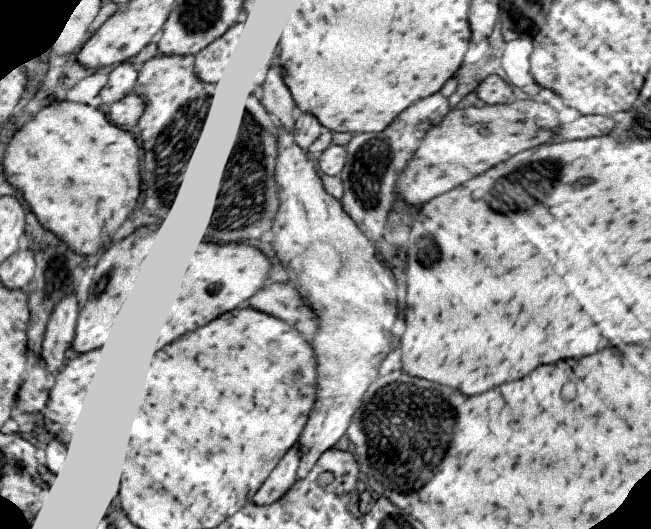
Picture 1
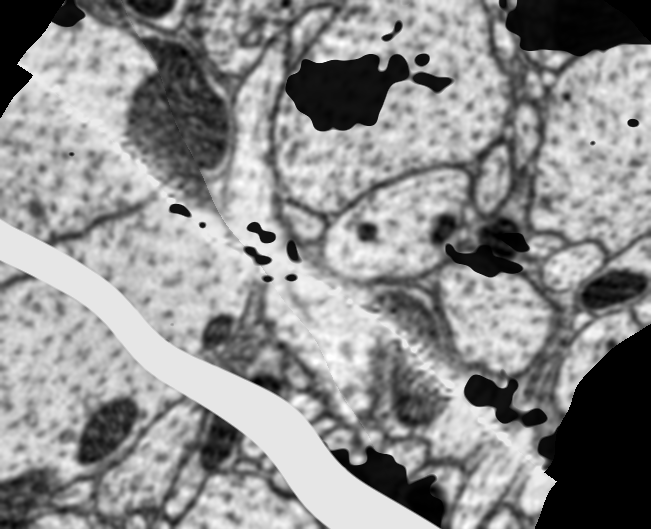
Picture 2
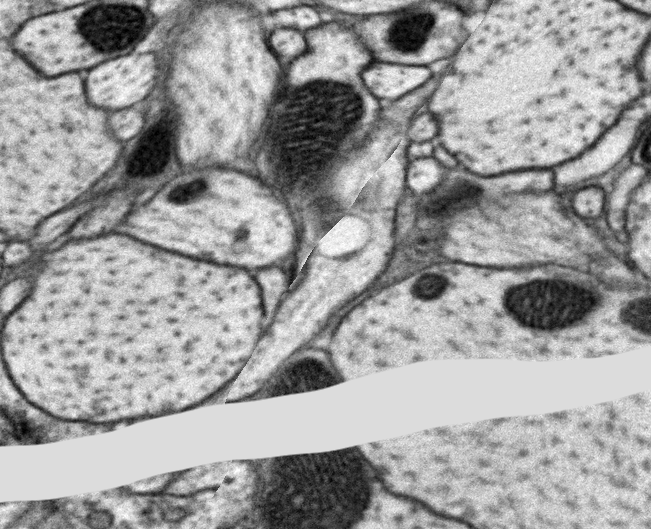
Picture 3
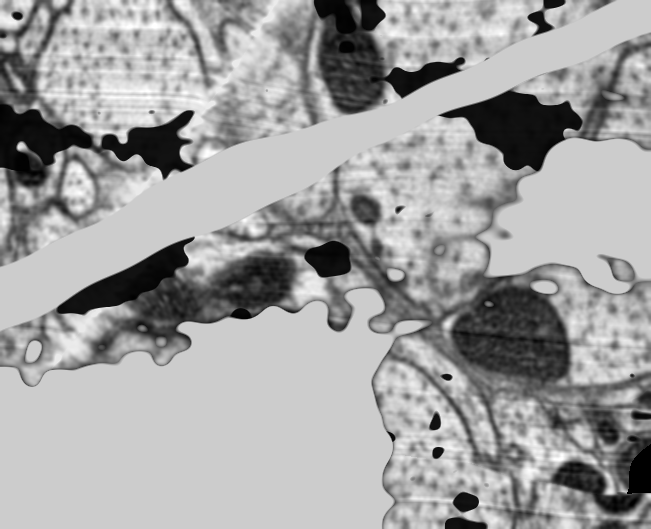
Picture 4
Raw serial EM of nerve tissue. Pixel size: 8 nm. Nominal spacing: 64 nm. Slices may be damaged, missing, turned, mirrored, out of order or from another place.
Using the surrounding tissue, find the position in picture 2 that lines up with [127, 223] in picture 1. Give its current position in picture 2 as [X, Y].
[444, 277]

